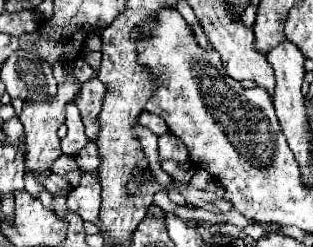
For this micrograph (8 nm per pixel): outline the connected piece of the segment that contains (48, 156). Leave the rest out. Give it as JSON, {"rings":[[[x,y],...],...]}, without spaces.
{"rings":[[[67,76],[65,84],[59,84],[55,98],[51,98],[49,102],[25,102],[25,106],[23,106],[23,112],[21,112],[19,120],[23,122],[23,128],[25,128],[25,134],[23,134],[25,168],[27,168],[27,174],[31,174],[37,182],[43,182],[45,178],[49,178],[51,164],[63,154],[61,146],[59,146],[57,128],[65,122],[65,110],[63,110],[63,106],[67,102],[75,100],[75,96],[79,94],[79,88],[81,86],[75,80],[71,80],[71,76]]]}

